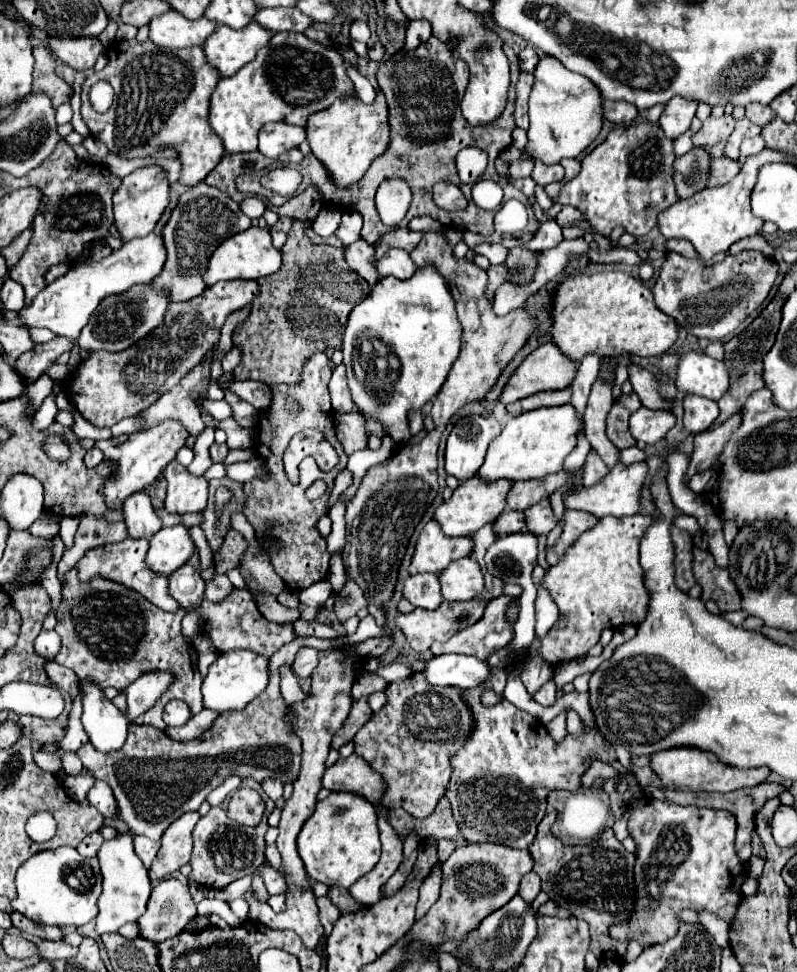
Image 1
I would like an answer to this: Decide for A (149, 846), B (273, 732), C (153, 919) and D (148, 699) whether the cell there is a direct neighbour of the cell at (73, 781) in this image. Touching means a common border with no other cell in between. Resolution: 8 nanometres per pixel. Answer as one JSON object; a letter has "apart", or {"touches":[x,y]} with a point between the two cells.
{"A":"apart","B":{"touches":[90,772]},"C":"apart","D":"apart"}

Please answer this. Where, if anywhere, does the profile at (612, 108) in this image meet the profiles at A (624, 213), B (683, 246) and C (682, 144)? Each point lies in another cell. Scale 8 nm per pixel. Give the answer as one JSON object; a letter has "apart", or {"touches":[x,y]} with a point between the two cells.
{"A":{"touches":[627,125]},"B":"apart","C":"apart"}

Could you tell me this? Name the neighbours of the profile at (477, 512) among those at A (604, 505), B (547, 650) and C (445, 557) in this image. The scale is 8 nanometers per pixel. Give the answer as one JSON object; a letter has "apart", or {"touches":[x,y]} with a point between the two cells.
{"A":"apart","B":"apart","C":{"touches":[447,534]}}

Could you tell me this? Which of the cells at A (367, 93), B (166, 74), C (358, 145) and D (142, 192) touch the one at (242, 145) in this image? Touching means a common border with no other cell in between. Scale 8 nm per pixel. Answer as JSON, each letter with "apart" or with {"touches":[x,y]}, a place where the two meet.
{"A":{"touches":[349,76]},"B":{"touches":[208,117]},"C":{"touches":[326,108]},"D":"apart"}

